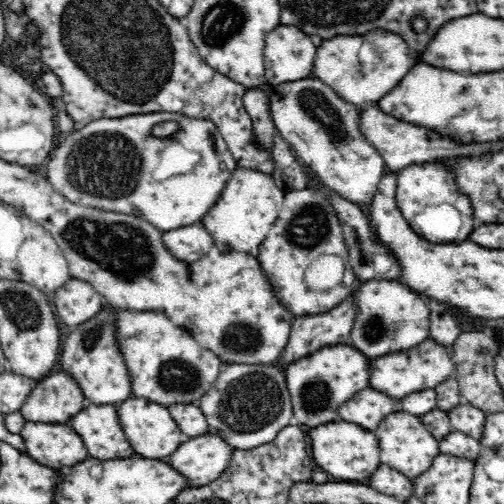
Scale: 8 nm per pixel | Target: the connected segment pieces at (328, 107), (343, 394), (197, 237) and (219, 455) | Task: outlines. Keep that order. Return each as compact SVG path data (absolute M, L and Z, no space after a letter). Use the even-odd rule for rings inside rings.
M313 77L276 85L269 97L274 126L307 170L337 195L366 209L388 168L374 145L360 131L362 110Z
M349 344L328 345L295 360L284 369L295 422L311 428L338 421L338 408L356 392L368 388L372 367L360 350Z
M198 222L164 232L164 244L168 246L168 251L186 262L194 262L207 255L214 246L214 240L202 224L203 222Z
M210 430L184 441L168 458L193 489L216 480L230 466L233 449L220 434Z

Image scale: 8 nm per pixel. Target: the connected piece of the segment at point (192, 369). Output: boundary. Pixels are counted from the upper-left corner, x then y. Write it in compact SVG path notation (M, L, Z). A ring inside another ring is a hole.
M110 308L118 326L118 342L128 372L132 376L132 394L144 396L152 403L170 407L172 404L190 404L201 400L214 386L224 365L214 352L198 346L198 342L184 330L174 326L158 312L132 312Z

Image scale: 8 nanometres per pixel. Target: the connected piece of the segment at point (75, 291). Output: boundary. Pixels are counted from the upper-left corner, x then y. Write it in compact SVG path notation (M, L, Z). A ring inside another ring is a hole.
M73 277L51 296L54 299L57 317L69 328L84 324L106 305L103 297L91 284Z

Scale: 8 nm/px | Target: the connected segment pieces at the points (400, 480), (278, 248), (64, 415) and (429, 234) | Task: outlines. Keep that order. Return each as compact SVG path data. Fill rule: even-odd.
M380 464L368 482L372 488L388 496L395 496L401 500L412 496L411 479L387 464Z
M308 187L299 191L288 191L285 194L279 216L270 229L268 238L260 246L258 260L266 270L280 303L295 317L325 313L338 306L352 294L353 282L357 279L349 264L349 252L335 208L324 197L324 193ZM324 254L341 256L346 265L346 272L344 272L344 282L340 286L334 286L329 291L317 292L309 288L305 273L310 264Z
M56 372L39 380L20 412L30 422L66 422L84 406L82 388L68 372Z
M440 162L416 163L397 172L396 204L414 232L431 243L466 241L474 230L470 197L458 189L454 171Z

